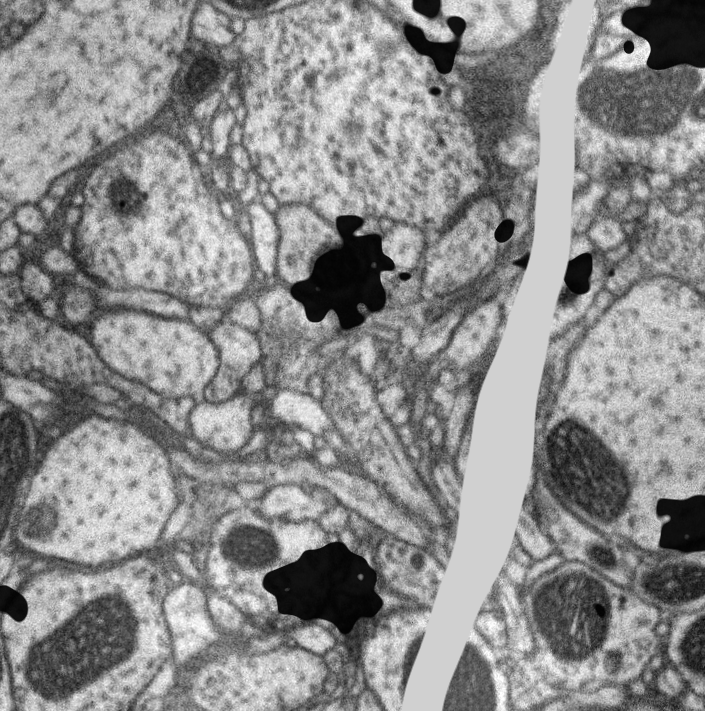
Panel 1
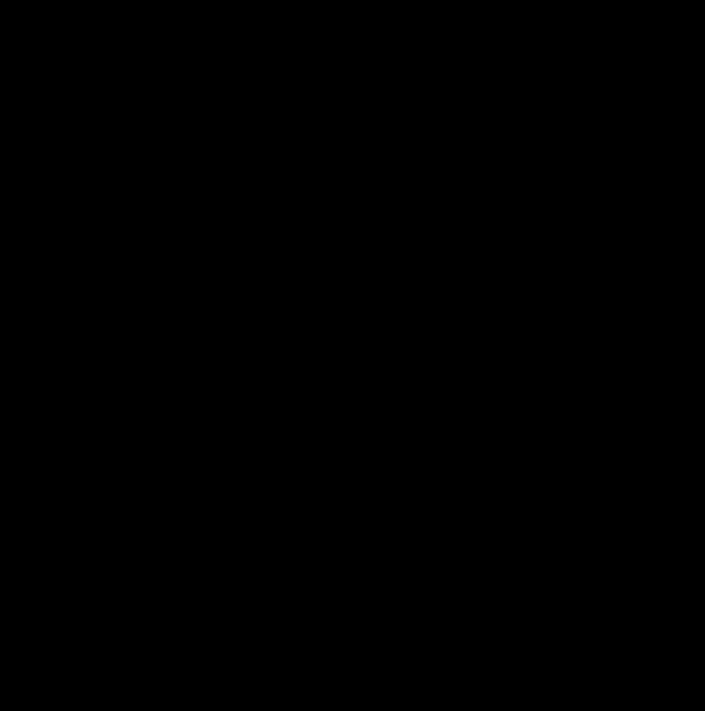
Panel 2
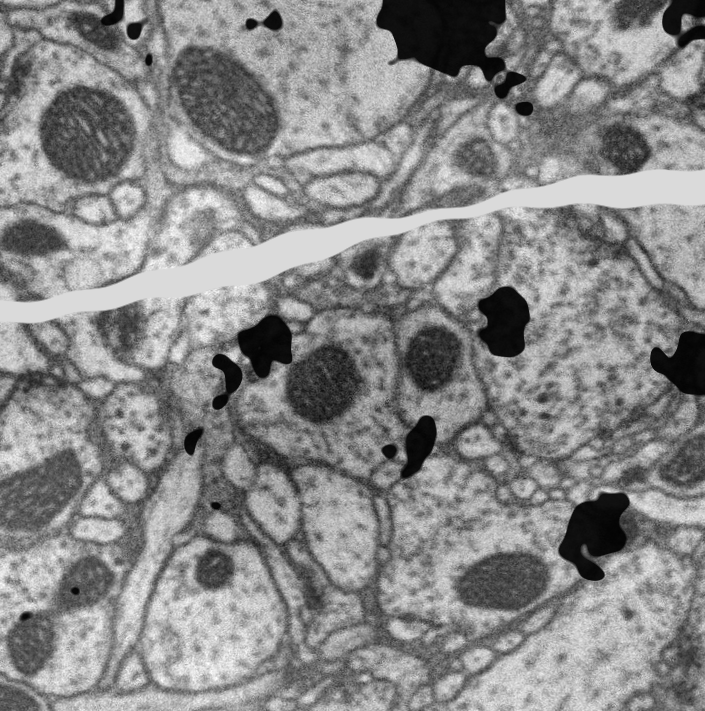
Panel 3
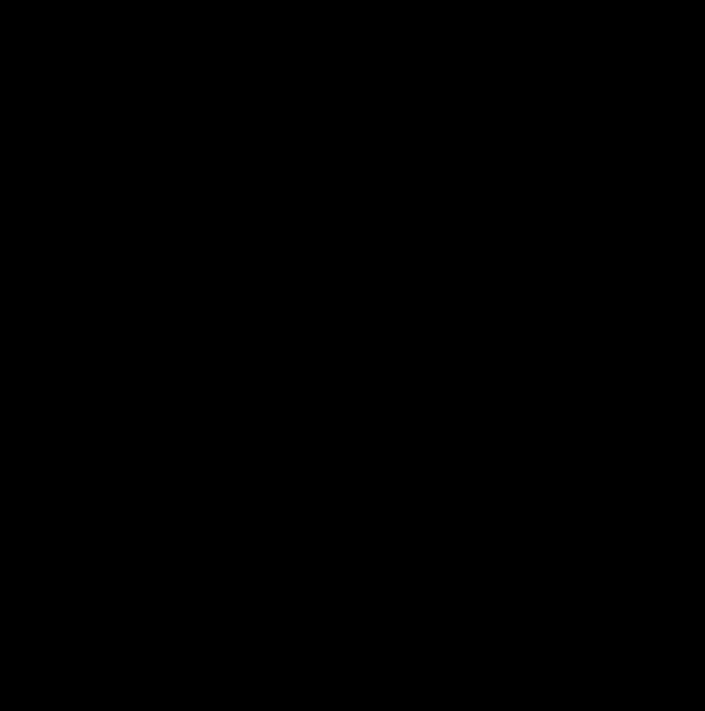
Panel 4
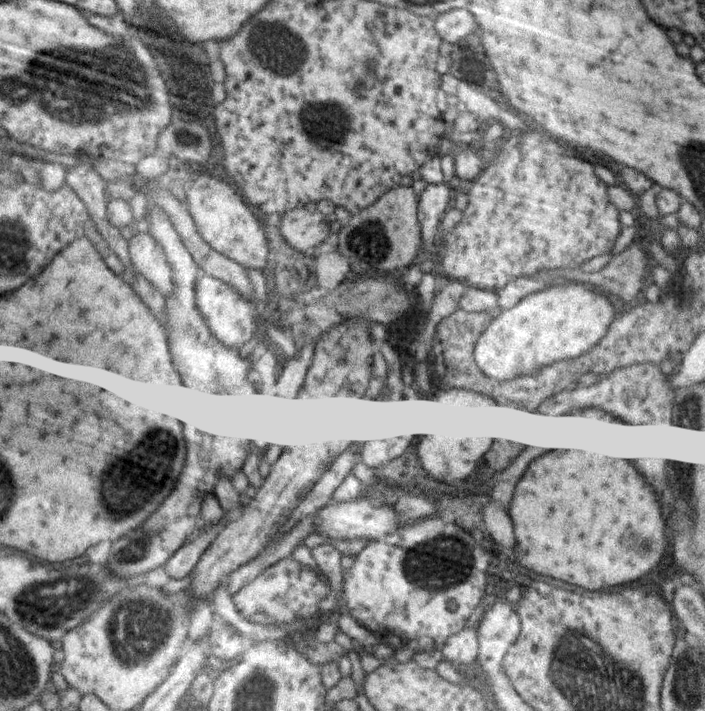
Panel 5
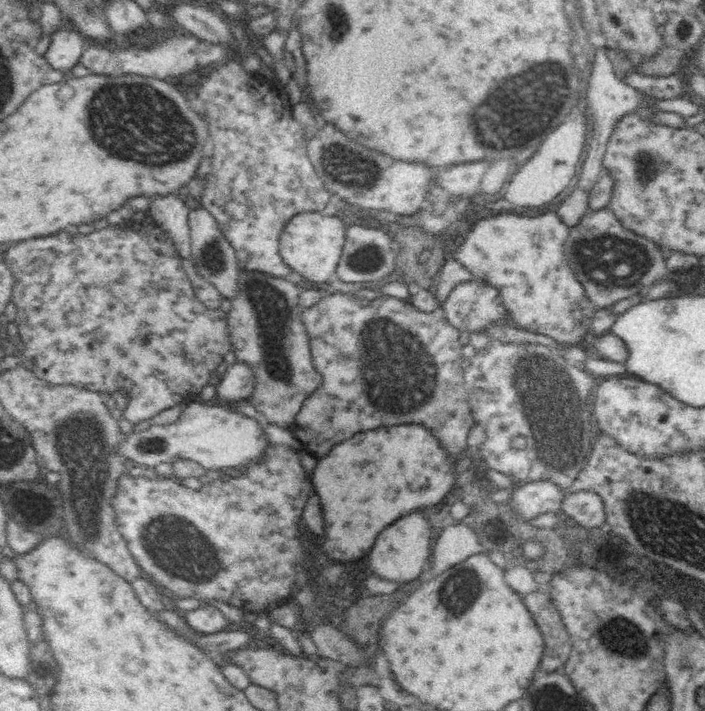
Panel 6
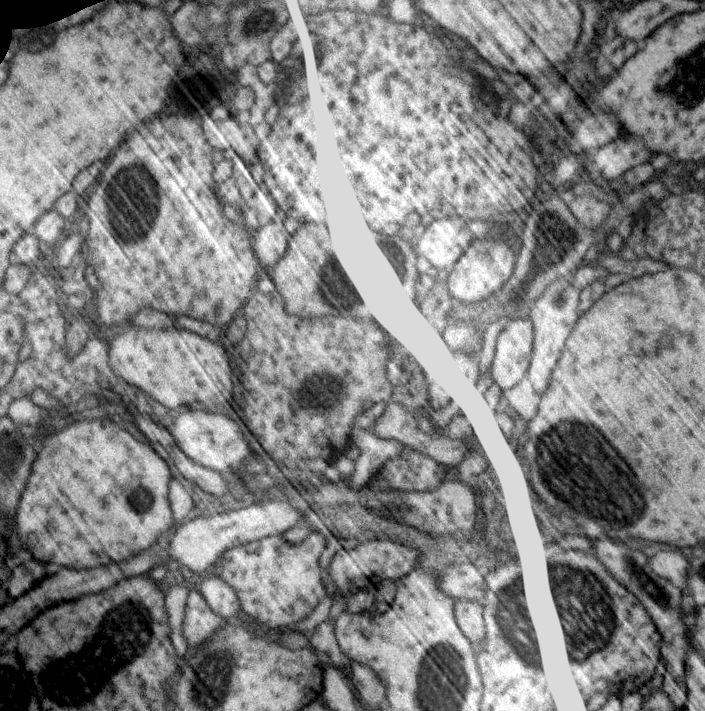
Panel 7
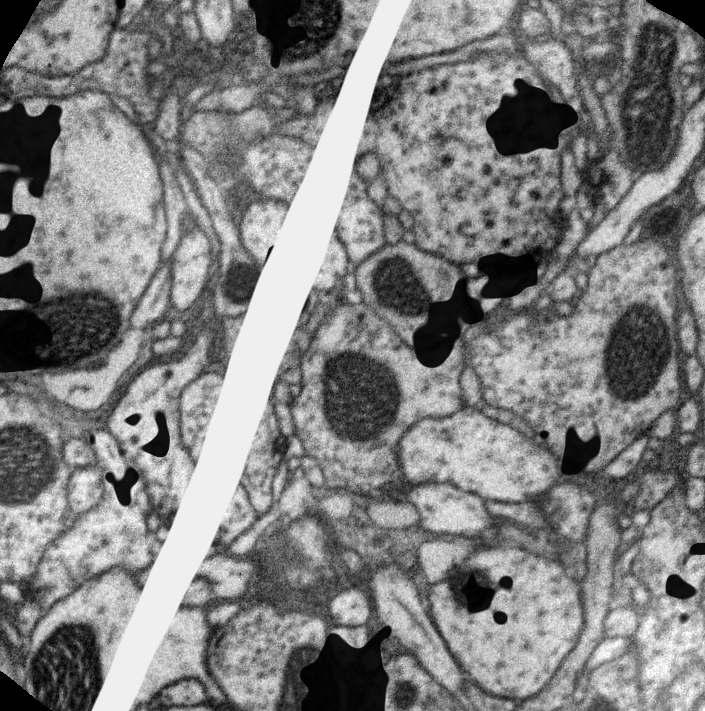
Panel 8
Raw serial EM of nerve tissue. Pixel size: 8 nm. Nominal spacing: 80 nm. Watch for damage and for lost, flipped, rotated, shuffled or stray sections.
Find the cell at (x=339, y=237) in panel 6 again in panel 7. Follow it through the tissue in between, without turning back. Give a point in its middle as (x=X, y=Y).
(x=485, y=268)

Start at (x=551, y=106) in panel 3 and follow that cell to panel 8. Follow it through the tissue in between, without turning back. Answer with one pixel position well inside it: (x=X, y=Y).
(x=214, y=14)

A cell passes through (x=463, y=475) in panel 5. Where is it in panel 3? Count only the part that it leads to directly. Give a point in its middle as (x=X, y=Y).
(x=272, y=503)

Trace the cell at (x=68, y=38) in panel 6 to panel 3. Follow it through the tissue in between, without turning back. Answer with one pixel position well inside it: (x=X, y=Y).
(x=678, y=77)

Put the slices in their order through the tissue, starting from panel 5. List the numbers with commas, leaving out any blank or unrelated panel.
5, 1, 7, 3, 8, 6

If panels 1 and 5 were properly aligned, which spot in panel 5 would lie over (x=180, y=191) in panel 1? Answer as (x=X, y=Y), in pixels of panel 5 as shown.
(x=506, y=180)

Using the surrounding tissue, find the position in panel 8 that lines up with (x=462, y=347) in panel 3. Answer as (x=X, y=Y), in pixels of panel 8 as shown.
(x=409, y=259)

